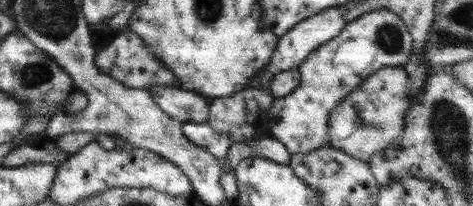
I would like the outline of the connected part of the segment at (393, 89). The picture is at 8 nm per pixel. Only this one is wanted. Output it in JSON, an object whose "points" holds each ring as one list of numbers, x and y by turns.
{"points":[[403,66,381,67,368,75,329,113,328,145,368,164,370,156,392,146,402,136,403,119,410,102,409,85]]}

